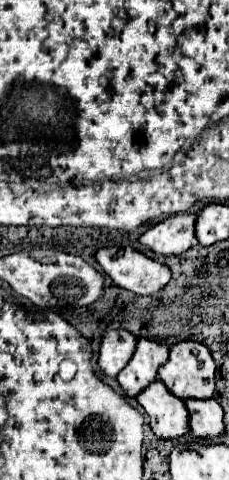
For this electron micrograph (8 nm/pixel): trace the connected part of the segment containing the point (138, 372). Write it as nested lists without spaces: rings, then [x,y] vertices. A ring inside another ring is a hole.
[[[139,337],[137,349],[135,349],[131,361],[117,375],[117,381],[123,387],[125,395],[135,397],[149,383],[153,383],[157,379],[159,365],[163,365],[167,361],[167,357],[169,357],[169,347],[165,343]]]

